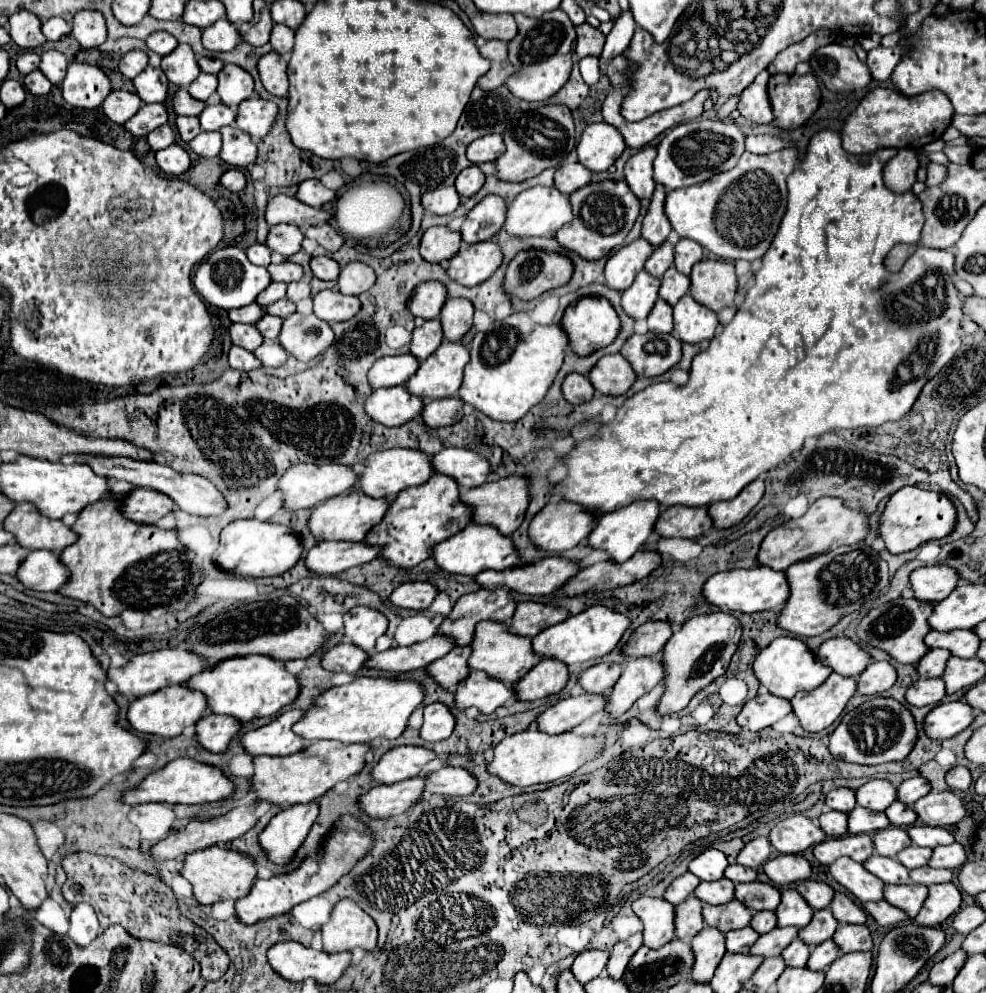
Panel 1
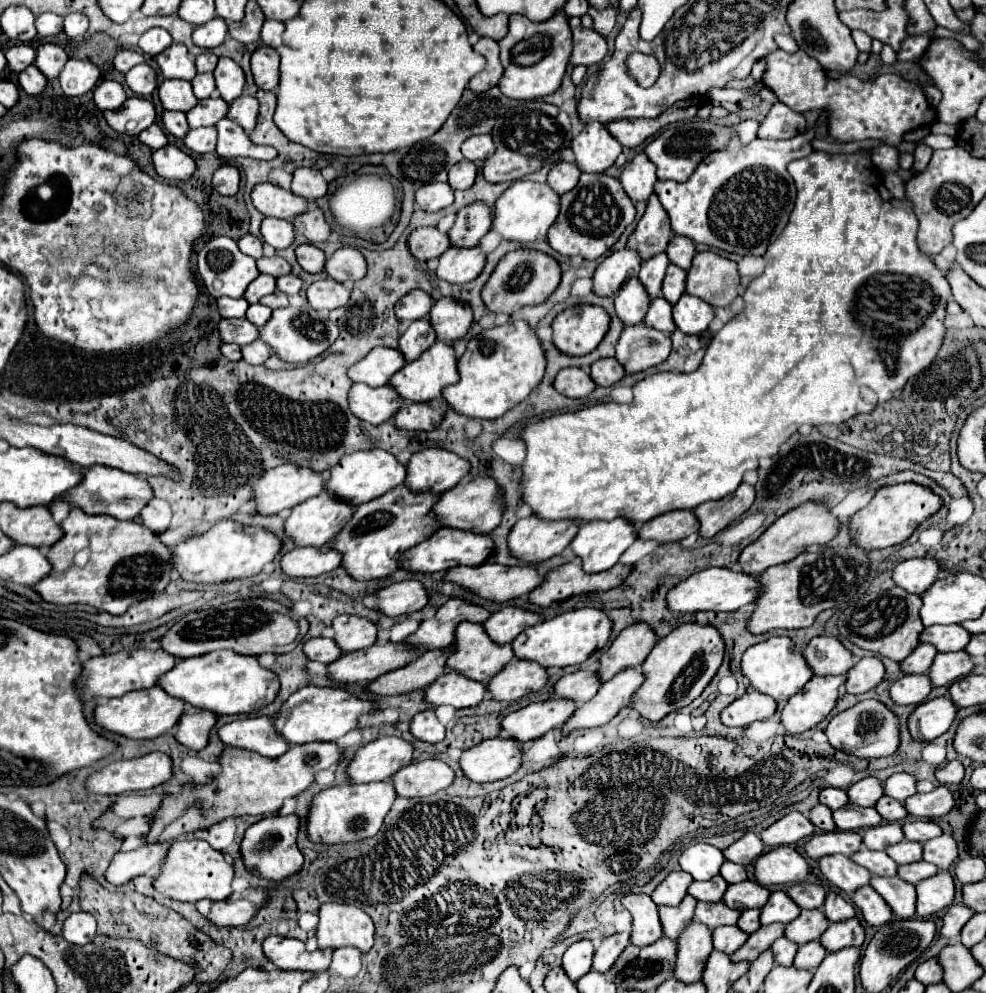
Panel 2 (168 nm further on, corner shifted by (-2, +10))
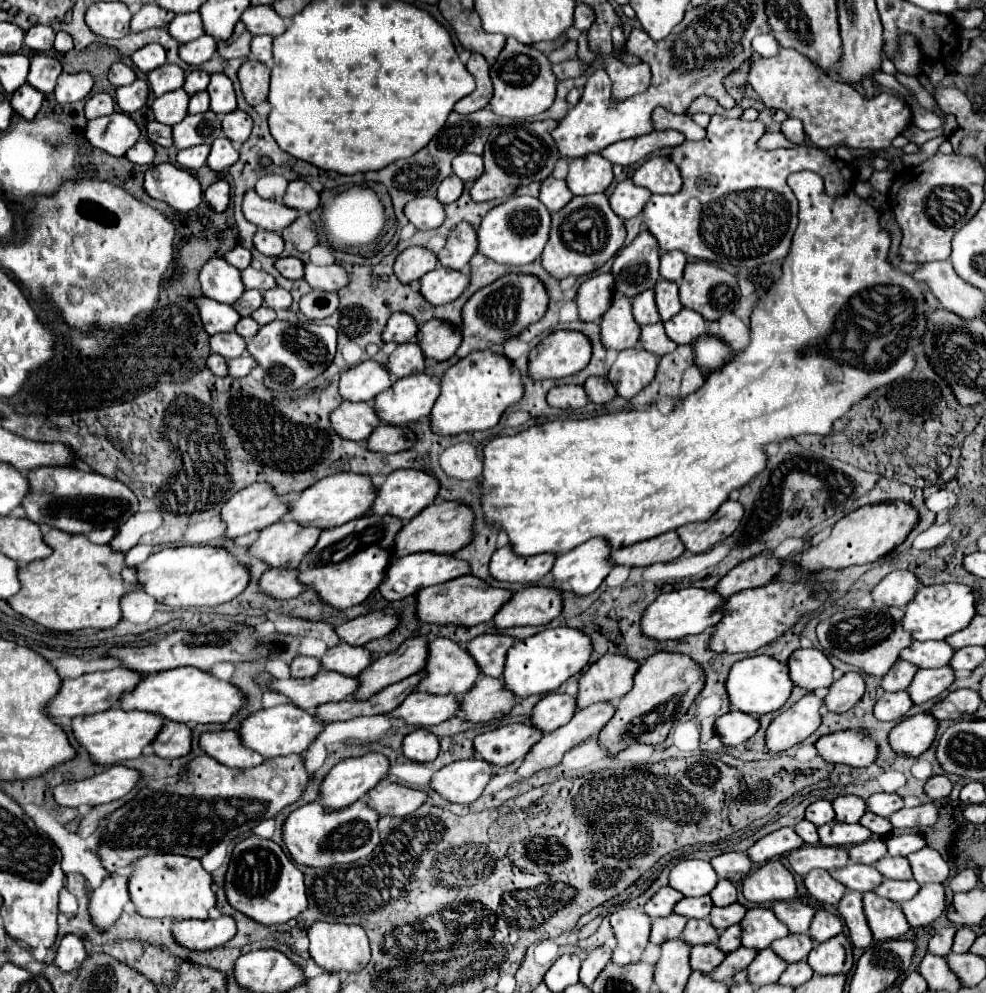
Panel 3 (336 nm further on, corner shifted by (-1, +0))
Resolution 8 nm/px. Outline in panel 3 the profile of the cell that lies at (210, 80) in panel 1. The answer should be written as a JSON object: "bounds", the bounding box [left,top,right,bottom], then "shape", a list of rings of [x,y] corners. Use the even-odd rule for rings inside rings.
{"bounds":[187,91,209,115],"shape":[[[207,91],[193,95],[193,97],[191,97],[191,101],[189,101],[189,109],[187,109],[187,111],[189,111],[191,115],[209,111],[209,95],[207,95]]]}

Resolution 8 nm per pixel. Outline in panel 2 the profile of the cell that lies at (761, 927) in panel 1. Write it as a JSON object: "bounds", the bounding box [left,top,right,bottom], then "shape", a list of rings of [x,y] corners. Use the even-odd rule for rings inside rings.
{"bounds":[738,909,760,933],"shape":[[[744,909],[738,919],[738,927],[746,933],[754,933],[760,929],[760,909]]]}

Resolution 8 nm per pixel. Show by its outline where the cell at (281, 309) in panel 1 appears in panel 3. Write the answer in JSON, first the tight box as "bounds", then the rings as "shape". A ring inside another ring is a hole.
{"bounds":[251,305,275,325],"shape":[[[261,305],[257,311],[253,311],[253,315],[251,315],[259,325],[267,325],[267,323],[271,323],[273,319],[275,319],[275,311],[271,309],[271,307],[265,307],[265,305]]]}

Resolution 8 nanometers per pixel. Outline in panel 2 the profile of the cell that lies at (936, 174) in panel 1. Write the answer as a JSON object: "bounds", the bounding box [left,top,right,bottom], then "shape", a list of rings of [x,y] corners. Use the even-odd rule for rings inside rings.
{"bounds":[912,145,932,173],"shape":[[[918,145],[916,151],[914,151],[914,167],[912,167],[912,173],[920,173],[926,169],[926,165],[930,163],[930,157],[932,157],[932,149],[928,145]]]}

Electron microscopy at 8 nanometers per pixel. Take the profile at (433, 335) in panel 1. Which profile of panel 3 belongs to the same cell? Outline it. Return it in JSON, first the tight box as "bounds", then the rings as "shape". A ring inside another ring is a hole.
{"bounds":[387,341,425,379],"shape":[[[415,341],[397,345],[397,349],[389,355],[389,361],[387,361],[387,371],[395,379],[421,373],[423,369],[425,369],[425,357],[421,355],[421,349],[417,347]]]}

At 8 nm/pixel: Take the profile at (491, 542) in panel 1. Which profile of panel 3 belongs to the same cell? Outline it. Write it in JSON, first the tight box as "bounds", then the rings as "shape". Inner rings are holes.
{"bounds":[379,553,469,601],"shape":[[[413,553],[407,557],[401,557],[397,561],[391,561],[385,577],[379,585],[379,593],[387,599],[387,601],[397,601],[409,595],[415,595],[419,589],[423,587],[431,587],[431,585],[439,585],[445,581],[451,581],[455,577],[467,575],[469,573],[469,563],[455,559],[453,555],[437,555],[437,553]]]}

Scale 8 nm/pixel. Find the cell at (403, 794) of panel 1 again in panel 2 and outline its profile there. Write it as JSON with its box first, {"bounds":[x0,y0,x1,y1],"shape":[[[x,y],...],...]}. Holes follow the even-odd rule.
{"bounds":[308,779,398,843],"shape":[[[392,779],[378,783],[350,783],[350,785],[324,789],[312,801],[308,835],[312,841],[322,841],[322,843],[348,843],[348,841],[372,837],[380,831],[382,821],[396,797],[398,795]]]}

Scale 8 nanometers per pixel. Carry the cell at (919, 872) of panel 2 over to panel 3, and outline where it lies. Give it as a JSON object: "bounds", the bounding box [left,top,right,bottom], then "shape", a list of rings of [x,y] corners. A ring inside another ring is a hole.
{"bounds":[873,879,919,903],"shape":[[[883,879],[881,887],[875,887],[873,893],[877,893],[883,899],[895,901],[895,903],[903,903],[909,901],[911,897],[915,897],[915,893],[919,891],[919,883],[917,881],[893,881],[893,879]]]}

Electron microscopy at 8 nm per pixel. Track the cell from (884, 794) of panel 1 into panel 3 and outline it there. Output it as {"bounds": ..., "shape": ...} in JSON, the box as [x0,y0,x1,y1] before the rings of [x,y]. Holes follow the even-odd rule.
{"bounds":[831,795,865,823],"shape":[[[855,795],[837,797],[831,805],[835,811],[835,819],[843,821],[843,823],[857,823],[861,819],[861,815],[865,813],[865,801]]]}

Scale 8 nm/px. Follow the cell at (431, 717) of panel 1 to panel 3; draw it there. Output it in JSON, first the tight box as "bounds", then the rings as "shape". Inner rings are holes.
{"bounds":[401,729,439,763],"shape":[[[415,729],[403,739],[401,751],[409,761],[427,763],[433,761],[439,753],[439,739],[425,729]]]}

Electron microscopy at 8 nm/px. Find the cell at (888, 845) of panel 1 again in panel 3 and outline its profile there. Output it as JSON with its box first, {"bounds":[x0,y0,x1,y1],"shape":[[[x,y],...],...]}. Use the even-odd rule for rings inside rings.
{"bounds":[849,841,885,865],"shape":[[[865,841],[859,845],[849,847],[849,861],[851,863],[865,863],[865,865],[873,865],[875,861],[879,861],[881,857],[885,857],[885,843],[883,841]]]}

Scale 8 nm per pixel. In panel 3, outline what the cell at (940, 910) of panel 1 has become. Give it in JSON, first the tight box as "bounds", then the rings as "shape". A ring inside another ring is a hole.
{"bounds":[901,885,945,927],"shape":[[[923,885],[913,899],[901,903],[901,911],[911,927],[929,925],[943,913],[943,909],[945,909],[943,885]]]}

